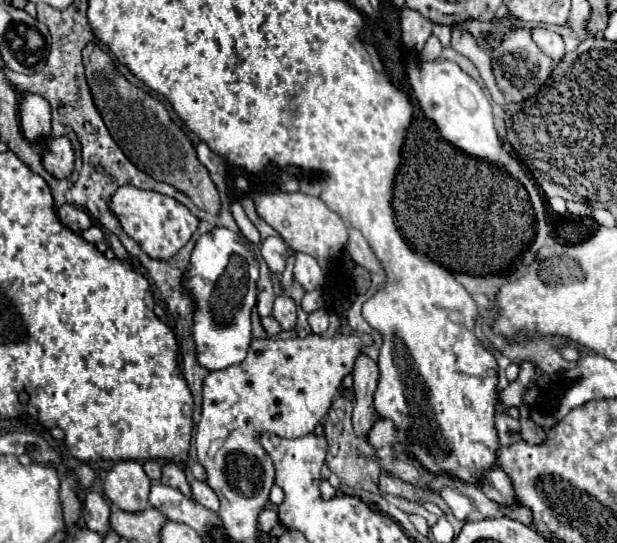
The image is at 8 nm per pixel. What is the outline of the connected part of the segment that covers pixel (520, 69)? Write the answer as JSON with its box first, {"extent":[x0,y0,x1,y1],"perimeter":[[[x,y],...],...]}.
{"extent":[490,27,556,103],"perimeter":[[[530,27],[510,29],[498,41],[498,45],[492,47],[490,57],[492,57],[492,71],[496,77],[496,85],[512,103],[522,103],[524,99],[538,95],[538,91],[550,79],[552,69],[556,67],[556,63],[546,53],[542,53],[540,47],[532,41],[532,29]]]}

